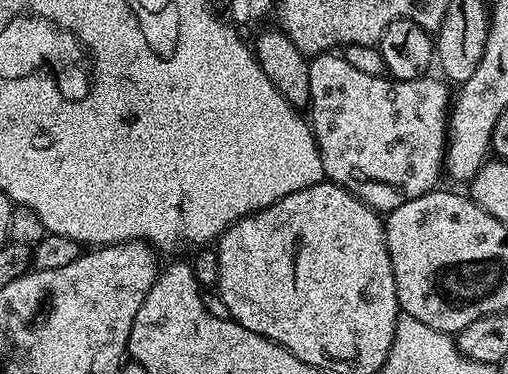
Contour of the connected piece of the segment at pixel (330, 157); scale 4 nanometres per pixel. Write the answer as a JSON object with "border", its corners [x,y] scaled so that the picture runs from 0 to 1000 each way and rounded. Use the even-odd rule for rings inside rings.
{"border":[[[634,139],[632,147],[614,152],[608,166],[608,195],[612,198],[612,251],[606,286],[616,289],[612,340],[616,366],[624,374],[624,398],[636,433],[642,484],[663,492],[669,503],[681,503],[691,519],[699,519],[699,529],[707,529],[722,551],[730,551],[740,567],[752,572],[776,567],[785,551],[793,551],[793,540],[809,540],[809,529],[825,529],[862,500],[860,479],[872,471],[880,345],[888,307],[888,235],[874,211],[862,209],[858,201],[852,206],[852,198],[839,198],[815,214],[776,214],[764,201],[715,198],[707,187],[699,187],[699,179],[679,160],[677,147],[656,139]]]}

